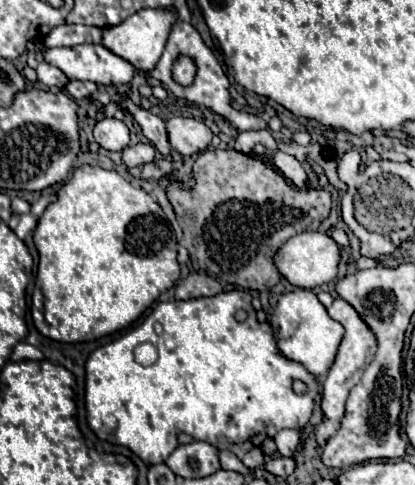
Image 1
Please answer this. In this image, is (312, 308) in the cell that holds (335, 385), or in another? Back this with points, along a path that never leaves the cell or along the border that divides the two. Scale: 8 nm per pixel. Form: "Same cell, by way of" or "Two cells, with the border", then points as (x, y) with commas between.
Two cells, with the border (324, 377), (334, 365), (336, 354), (345, 334), (344, 326), (328, 314), (328, 309)

